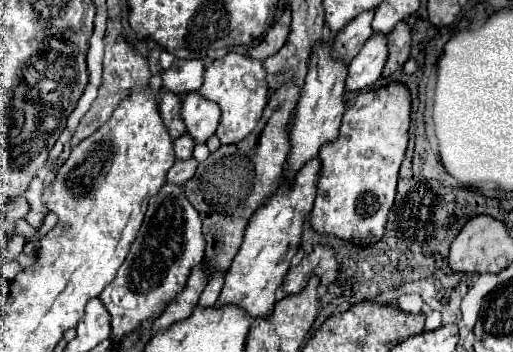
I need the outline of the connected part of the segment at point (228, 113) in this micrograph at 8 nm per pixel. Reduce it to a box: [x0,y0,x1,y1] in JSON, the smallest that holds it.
[198,52,268,144]

